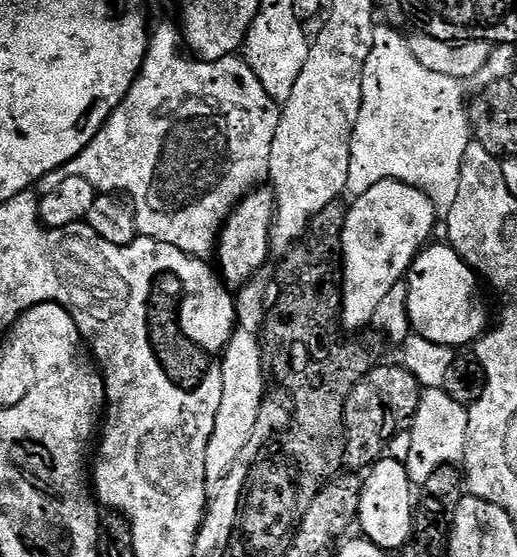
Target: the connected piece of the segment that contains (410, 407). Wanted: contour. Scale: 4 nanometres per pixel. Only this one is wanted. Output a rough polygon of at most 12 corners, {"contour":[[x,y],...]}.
{"contour":[[374,366],[344,404],[344,468],[371,469],[419,409],[405,366]]}

